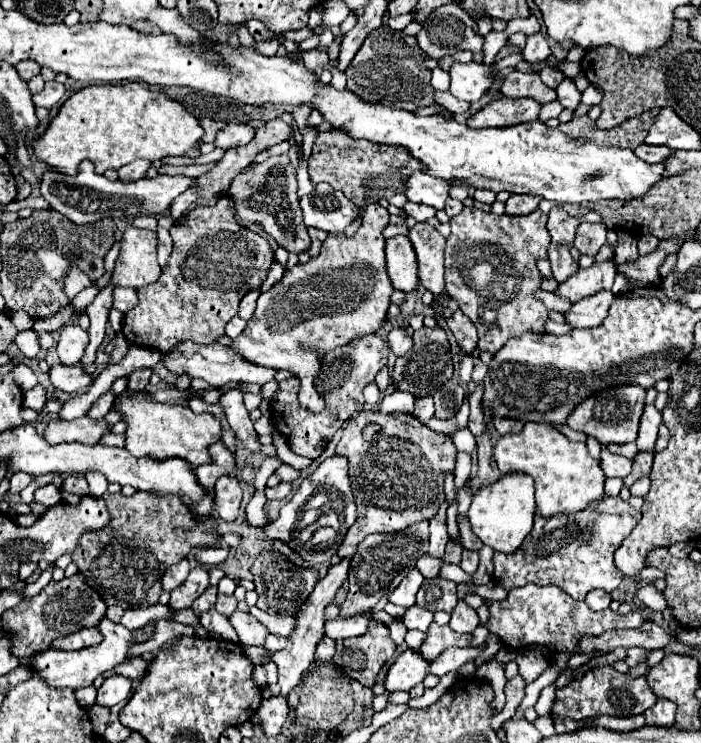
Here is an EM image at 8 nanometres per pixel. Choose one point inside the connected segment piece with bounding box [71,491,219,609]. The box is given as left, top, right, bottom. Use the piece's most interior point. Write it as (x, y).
(125, 562)

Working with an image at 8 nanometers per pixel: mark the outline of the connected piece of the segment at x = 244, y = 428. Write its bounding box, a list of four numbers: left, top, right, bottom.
[219,391,261,451]

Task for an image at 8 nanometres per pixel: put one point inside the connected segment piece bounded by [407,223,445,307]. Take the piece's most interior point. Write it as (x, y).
(428, 244)

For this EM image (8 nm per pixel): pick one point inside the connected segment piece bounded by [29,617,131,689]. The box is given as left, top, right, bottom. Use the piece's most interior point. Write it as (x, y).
(74, 669)

